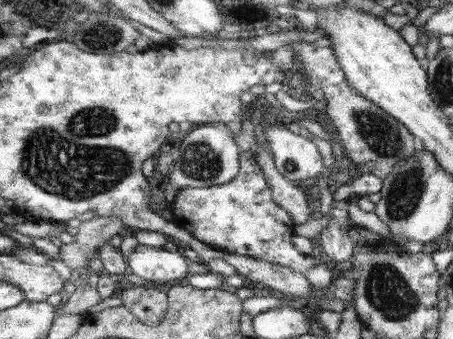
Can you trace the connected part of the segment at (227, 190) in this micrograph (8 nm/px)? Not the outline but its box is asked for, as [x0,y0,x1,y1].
[171,151,338,294]

